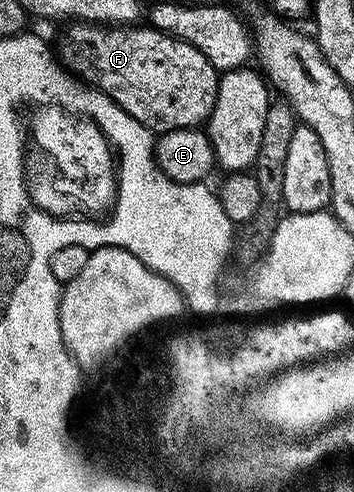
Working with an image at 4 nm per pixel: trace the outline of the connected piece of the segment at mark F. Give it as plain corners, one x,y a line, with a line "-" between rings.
89,23
71,24
71,29
62,37
62,53
66,56
65,68
87,86
106,94
132,119
144,123
155,134
161,135
173,129
192,129
201,126
209,118
216,103
219,70
212,67
196,47
187,41
176,41
156,28
106,27

